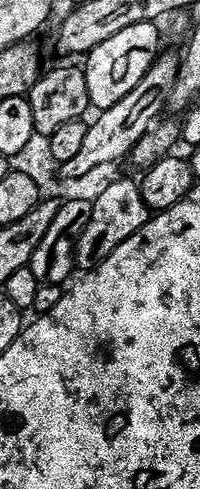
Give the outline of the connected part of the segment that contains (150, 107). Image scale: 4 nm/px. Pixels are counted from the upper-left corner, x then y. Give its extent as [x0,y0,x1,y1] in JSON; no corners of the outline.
[59,54,181,180]

